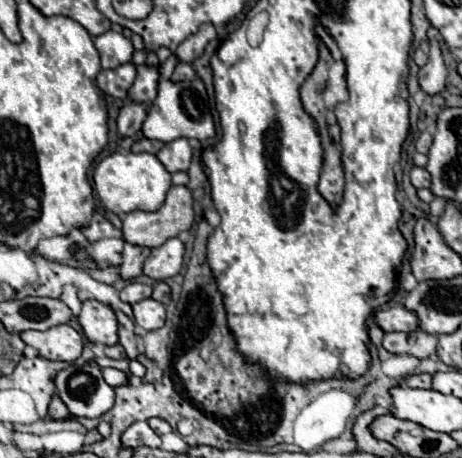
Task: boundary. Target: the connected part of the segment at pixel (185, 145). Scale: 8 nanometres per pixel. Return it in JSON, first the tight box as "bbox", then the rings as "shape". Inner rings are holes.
{"bbox":[157,138,191,172],"shape":[[[177,138],[173,142],[167,142],[161,152],[157,152],[157,158],[169,172],[187,170],[191,164],[191,146],[187,138]]]}

